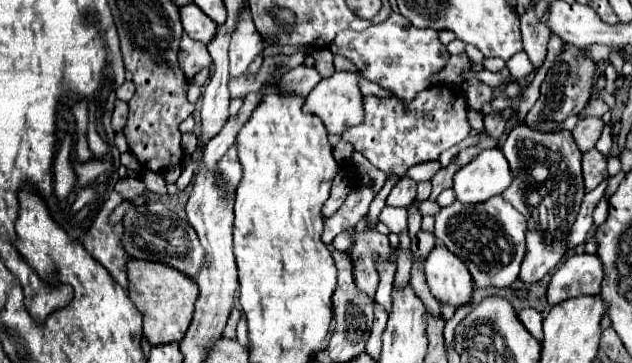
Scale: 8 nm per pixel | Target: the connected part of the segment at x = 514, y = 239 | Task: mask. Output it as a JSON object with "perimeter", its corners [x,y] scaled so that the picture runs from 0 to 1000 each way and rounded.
{"perimeter":[[[778,543],[766,559],[734,565],[718,554],[709,570],[699,570],[690,592],[690,653],[709,691],[715,691],[725,713],[731,713],[741,747],[750,763],[753,791],[804,791],[820,769],[823,725],[832,697],[829,636],[832,609],[807,559],[794,543]]]}

